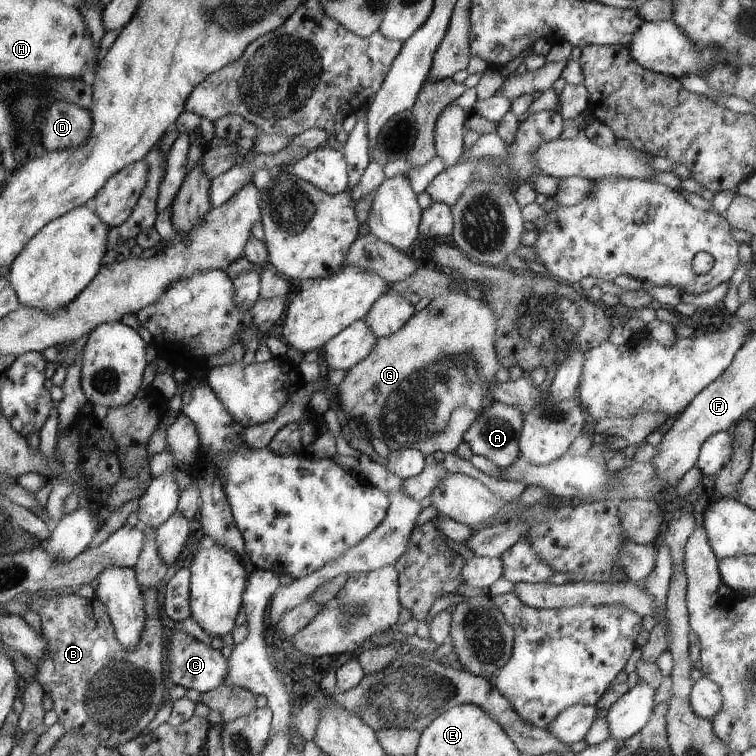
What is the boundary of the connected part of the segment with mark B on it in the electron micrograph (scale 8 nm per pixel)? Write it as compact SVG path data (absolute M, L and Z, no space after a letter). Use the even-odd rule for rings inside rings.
M146 527L143 531L147 536L145 548L133 568L136 570L137 583L145 599L145 632L134 648L126 648L118 640L118 636L114 636L116 629L112 628L112 623L106 624L104 618L106 604L96 596L87 599L73 593L53 597L50 600L34 598L29 604L29 608L40 616L41 634L49 642L49 651L41 661L36 662L35 680L42 686L44 694L52 699L58 722L64 726L64 730L92 738L96 740L96 744L106 748L118 748L120 744L142 734L142 730L152 722L156 712L165 704L166 680L163 677L165 630L162 626L157 590L169 566L160 558L155 543L155 530Z

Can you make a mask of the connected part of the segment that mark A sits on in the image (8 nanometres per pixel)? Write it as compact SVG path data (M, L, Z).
M491 400L478 414L478 418L463 436L463 442L470 446L473 454L484 456L500 469L508 468L520 456L520 438L524 428L523 412L514 405Z

